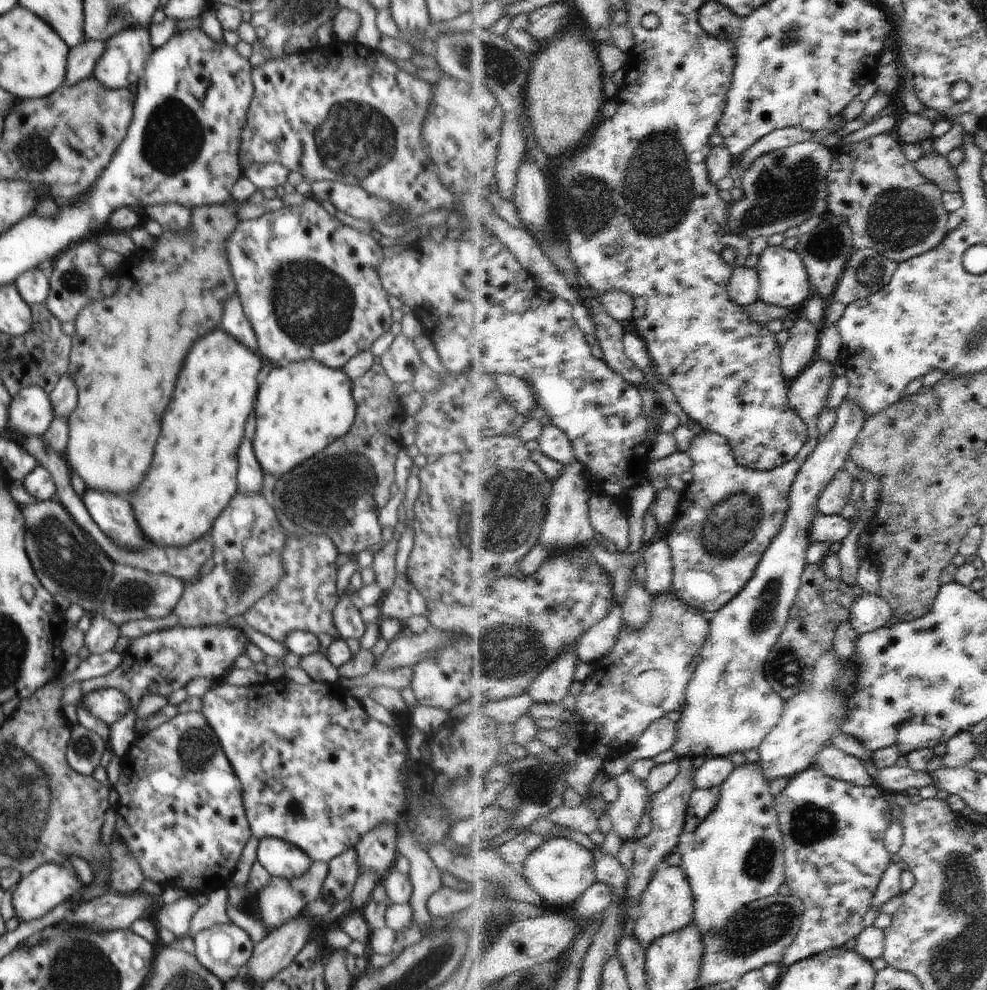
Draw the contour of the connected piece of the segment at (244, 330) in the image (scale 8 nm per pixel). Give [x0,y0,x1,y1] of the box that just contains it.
[220,294,258,354]

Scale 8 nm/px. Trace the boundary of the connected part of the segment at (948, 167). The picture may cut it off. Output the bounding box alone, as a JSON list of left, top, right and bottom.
[916,151,961,194]

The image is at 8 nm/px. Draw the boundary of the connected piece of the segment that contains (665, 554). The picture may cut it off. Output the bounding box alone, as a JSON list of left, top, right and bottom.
[644,538,675,598]

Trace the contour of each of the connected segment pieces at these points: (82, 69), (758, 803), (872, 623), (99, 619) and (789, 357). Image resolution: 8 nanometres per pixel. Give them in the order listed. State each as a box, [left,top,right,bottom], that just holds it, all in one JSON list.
[[66,40,106,86],[680,762,786,938],[852,593,894,635],[85,613,120,654],[783,312,821,382]]

